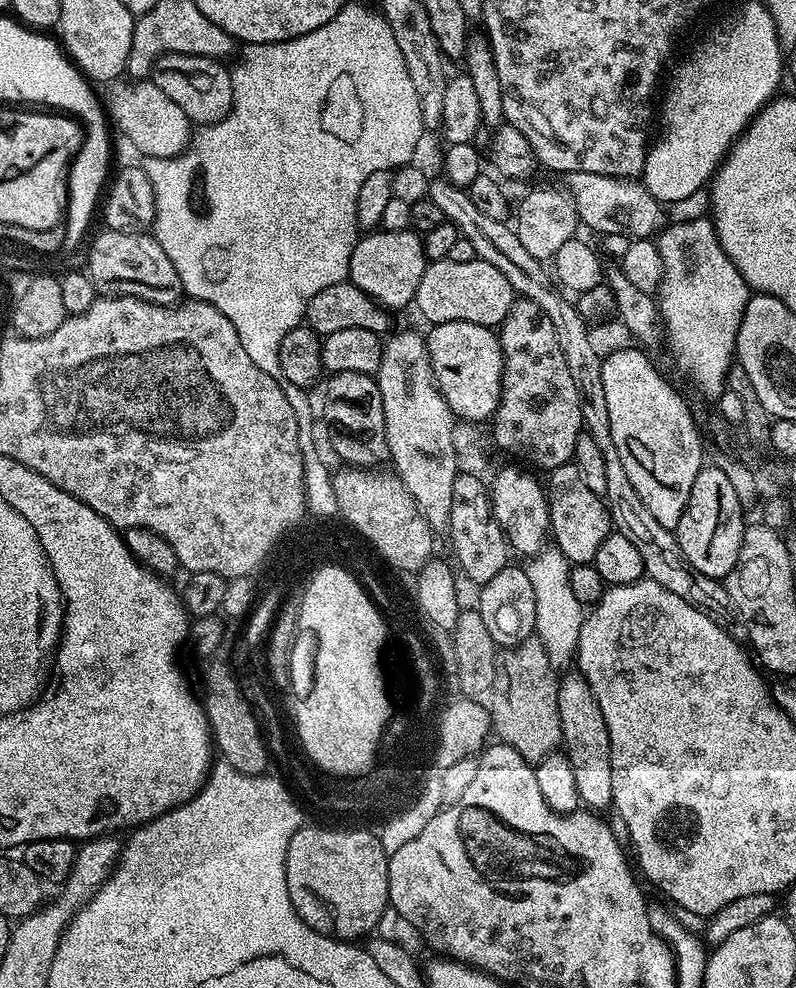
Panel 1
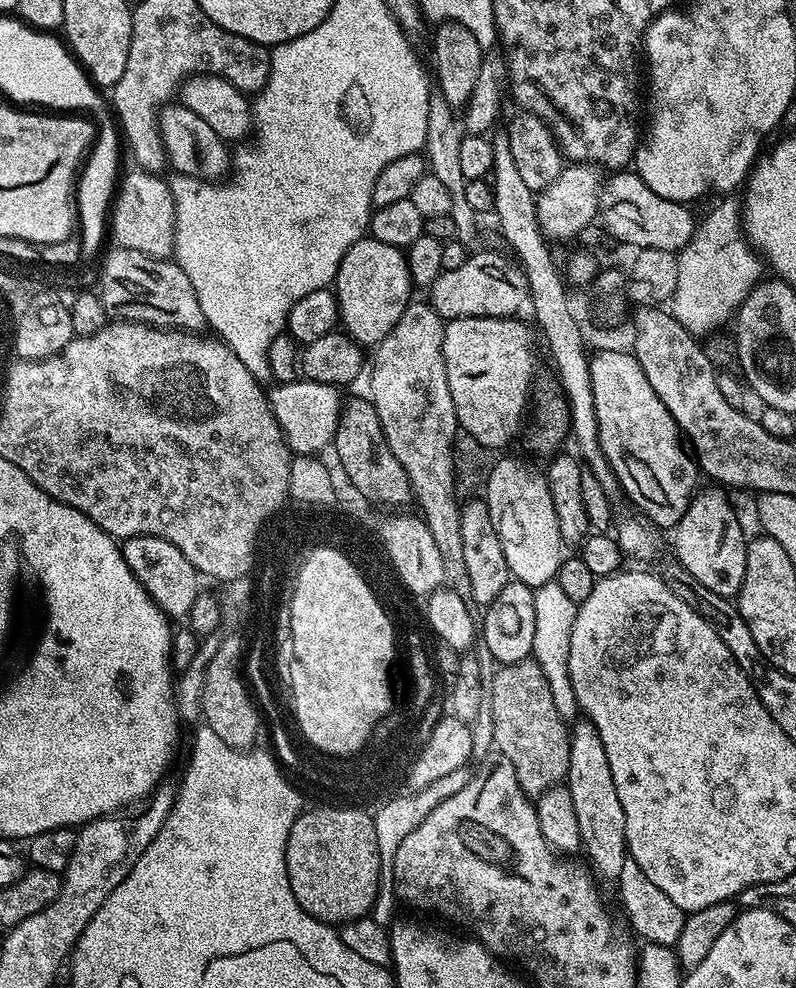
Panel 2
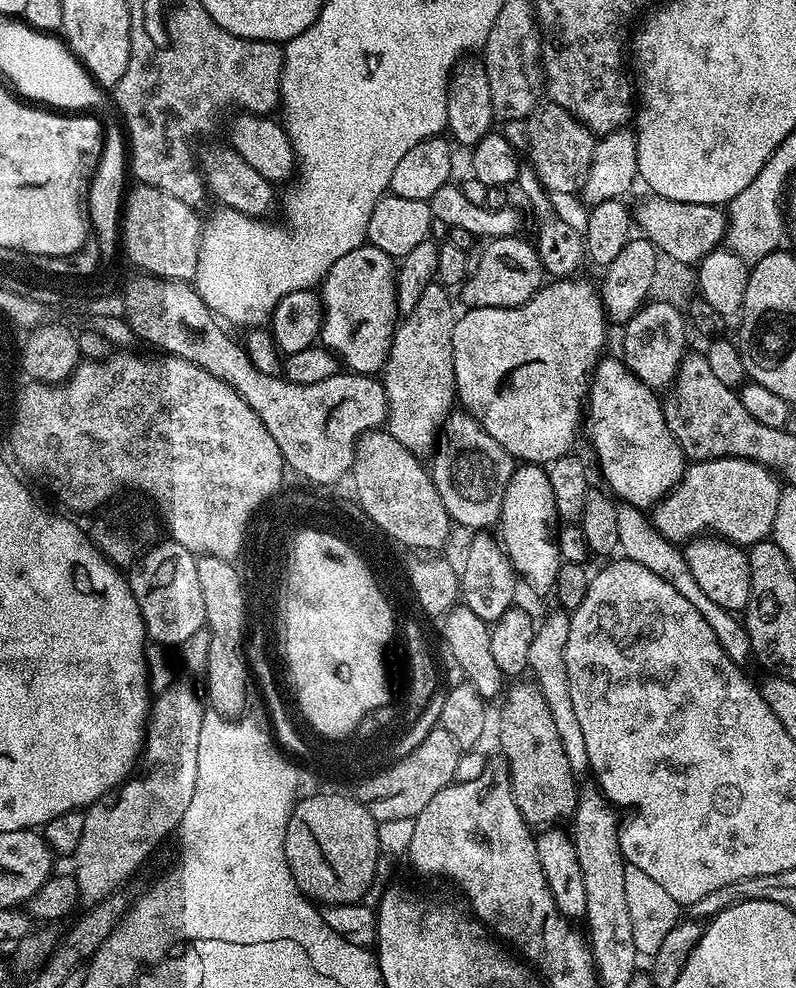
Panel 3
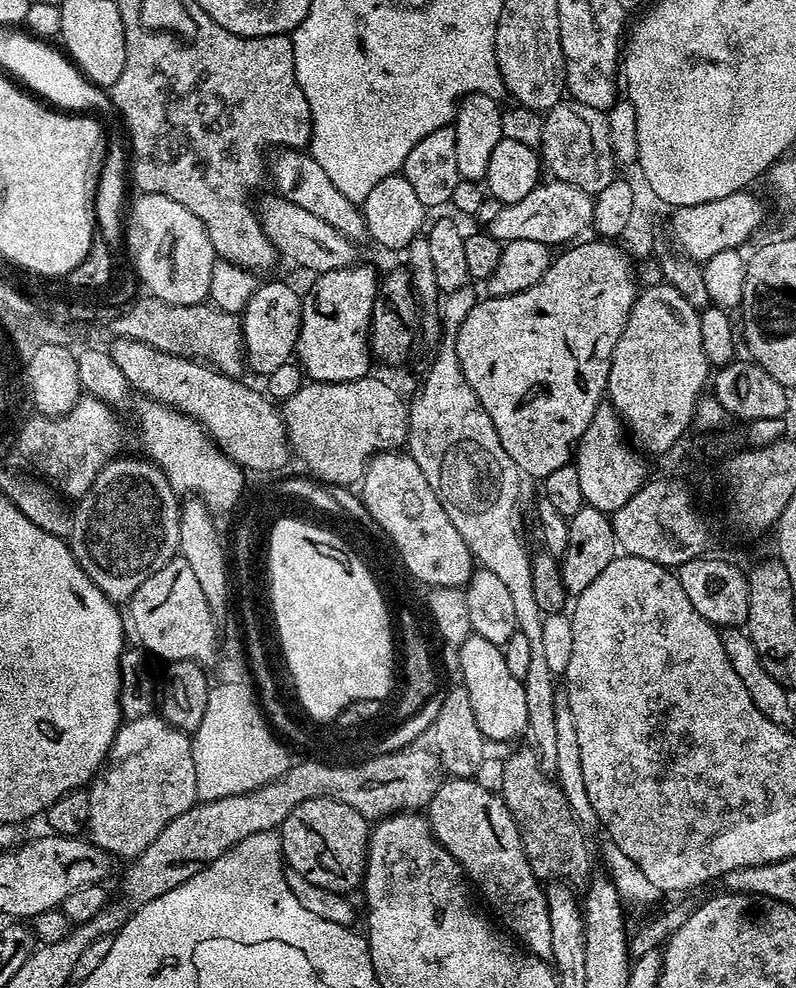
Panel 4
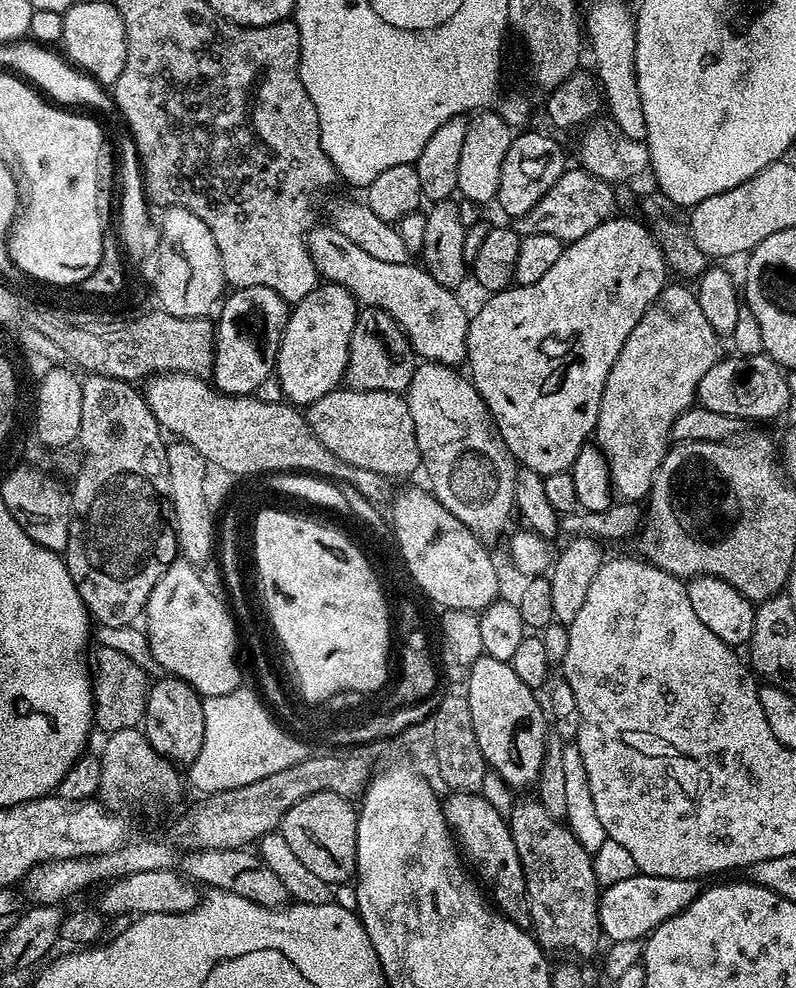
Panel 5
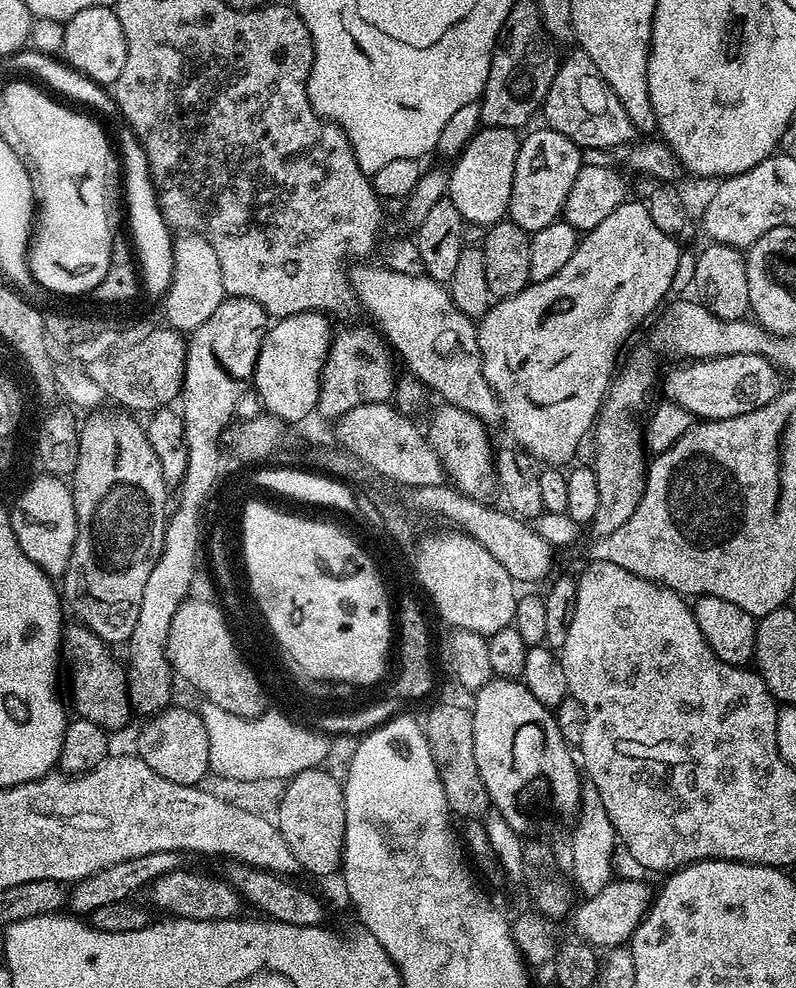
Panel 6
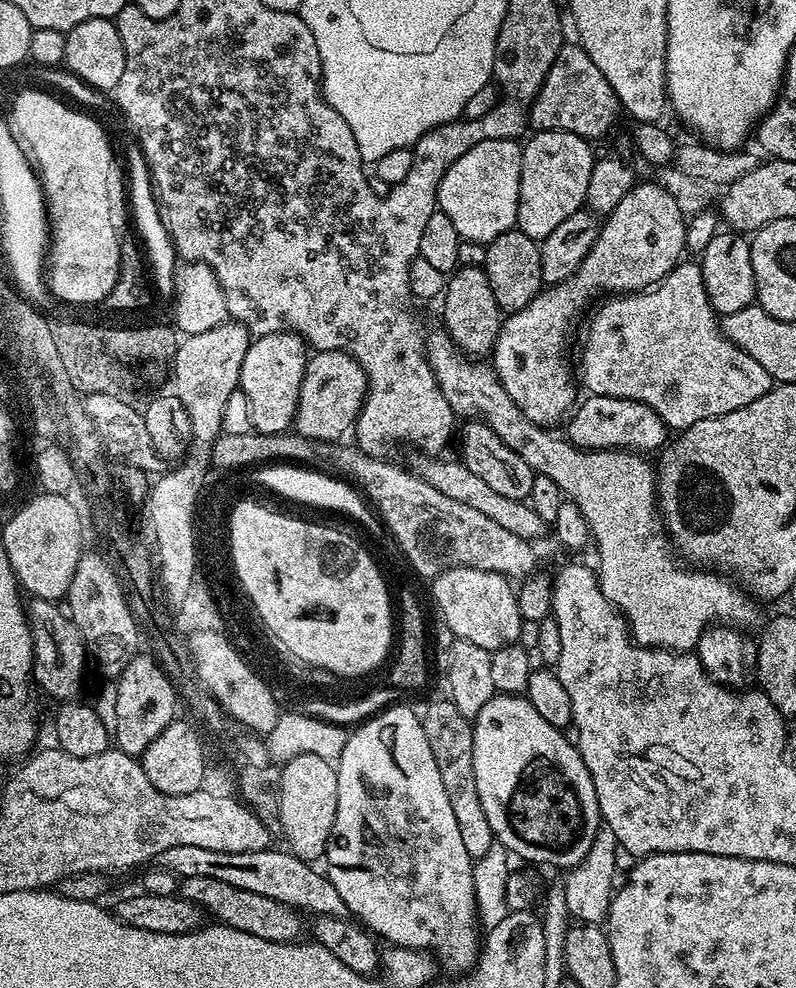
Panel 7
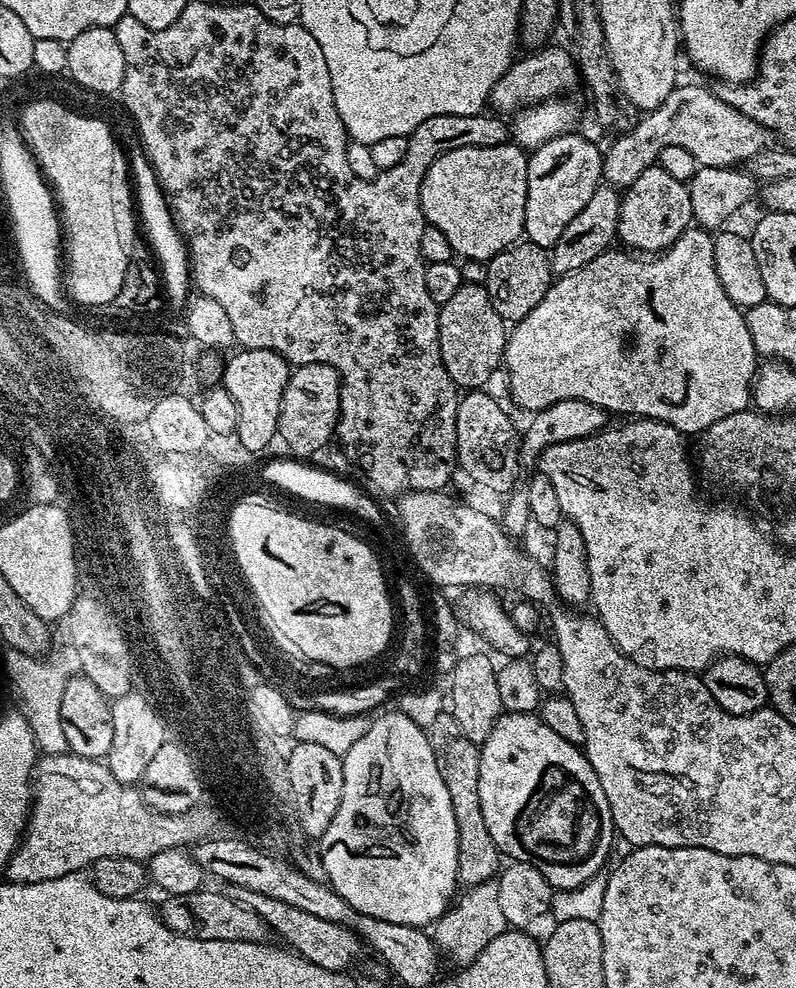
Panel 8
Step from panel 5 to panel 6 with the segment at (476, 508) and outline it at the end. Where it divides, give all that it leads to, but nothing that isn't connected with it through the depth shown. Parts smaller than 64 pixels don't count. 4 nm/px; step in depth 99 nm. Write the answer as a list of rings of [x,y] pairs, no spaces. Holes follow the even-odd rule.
[[[445,403],[438,406],[428,428],[426,424],[426,435],[428,444],[444,468],[445,477],[464,495],[474,500],[489,501],[489,497],[495,495],[497,486],[494,448],[490,446],[487,427],[460,407]]]

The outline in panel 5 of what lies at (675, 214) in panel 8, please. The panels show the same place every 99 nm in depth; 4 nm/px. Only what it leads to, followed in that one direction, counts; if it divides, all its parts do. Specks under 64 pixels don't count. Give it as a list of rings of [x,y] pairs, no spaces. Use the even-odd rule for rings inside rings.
[[[619,214],[604,220],[598,226],[594,226],[590,234],[582,234],[582,238],[571,241],[562,250],[562,258],[558,258],[558,262],[554,262],[554,266],[550,266],[550,270],[546,270],[545,276],[538,278],[538,282],[516,284],[500,292],[491,293],[487,297],[488,301],[477,312],[471,313],[468,322],[468,359],[466,361],[466,368],[472,371],[471,382],[485,400],[496,429],[517,465],[534,470],[539,476],[545,477],[569,471],[578,458],[578,454],[584,449],[584,445],[589,443],[598,422],[599,403],[602,402],[607,375],[610,374],[623,343],[626,342],[634,326],[637,326],[642,314],[646,314],[654,298],[658,298],[658,294],[666,287],[666,281],[670,276],[668,263],[664,261],[662,250],[653,238],[648,225],[639,219],[636,220],[631,220],[628,216],[619,216]]]

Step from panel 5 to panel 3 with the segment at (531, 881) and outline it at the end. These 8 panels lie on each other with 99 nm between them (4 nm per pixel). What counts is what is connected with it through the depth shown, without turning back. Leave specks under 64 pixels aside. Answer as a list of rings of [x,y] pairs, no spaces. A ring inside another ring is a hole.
[[[524,682],[513,683],[516,685],[506,692],[508,701],[500,712],[500,748],[508,762],[514,802],[522,818],[533,829],[543,830],[559,825],[567,816],[575,817],[578,776],[566,758],[566,750],[562,750],[562,738],[558,738],[550,706],[546,706],[539,686],[534,682],[520,683]]]

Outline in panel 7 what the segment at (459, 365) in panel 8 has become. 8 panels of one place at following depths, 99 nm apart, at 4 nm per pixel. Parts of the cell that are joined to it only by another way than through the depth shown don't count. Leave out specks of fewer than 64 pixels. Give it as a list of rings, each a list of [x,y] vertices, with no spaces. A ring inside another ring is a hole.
[[[459,267],[451,273],[445,283],[441,302],[445,324],[443,327],[452,343],[469,357],[480,358],[483,357],[480,356],[482,354],[487,355],[500,332],[502,313],[491,293],[490,282],[483,268]]]

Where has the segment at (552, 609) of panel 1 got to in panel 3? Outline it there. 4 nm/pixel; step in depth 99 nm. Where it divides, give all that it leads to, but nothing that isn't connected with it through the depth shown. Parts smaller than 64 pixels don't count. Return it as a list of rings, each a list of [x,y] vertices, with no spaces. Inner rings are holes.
[[[555,610],[544,621],[536,624],[534,642],[530,642],[530,658],[528,667],[531,675],[535,675],[534,683],[539,686],[542,698],[546,698],[546,706],[550,706],[550,715],[554,717],[554,726],[558,730],[558,738],[562,738],[562,750],[566,750],[566,758],[573,772],[577,774],[589,771],[586,758],[586,737],[582,735],[582,725],[578,722],[574,711],[574,701],[570,699],[570,678],[566,678],[566,638],[570,638],[570,616],[567,611]]]

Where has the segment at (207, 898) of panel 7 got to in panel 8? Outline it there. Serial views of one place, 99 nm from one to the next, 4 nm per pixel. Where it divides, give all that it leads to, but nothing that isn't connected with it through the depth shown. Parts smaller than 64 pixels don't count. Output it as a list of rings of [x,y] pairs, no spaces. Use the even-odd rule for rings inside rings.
[[[224,884],[222,891],[226,898],[258,914],[258,918],[266,922],[269,933],[273,937],[277,936],[275,939],[287,945],[296,955],[331,972],[344,972],[347,969],[347,964],[352,960],[352,951],[355,950],[356,944],[358,945],[358,937],[346,926],[326,922],[315,914],[306,914],[306,910],[298,910],[298,906],[286,906],[286,902],[278,902],[278,898],[266,898],[266,894],[254,894],[254,890],[246,890],[242,886]]]

